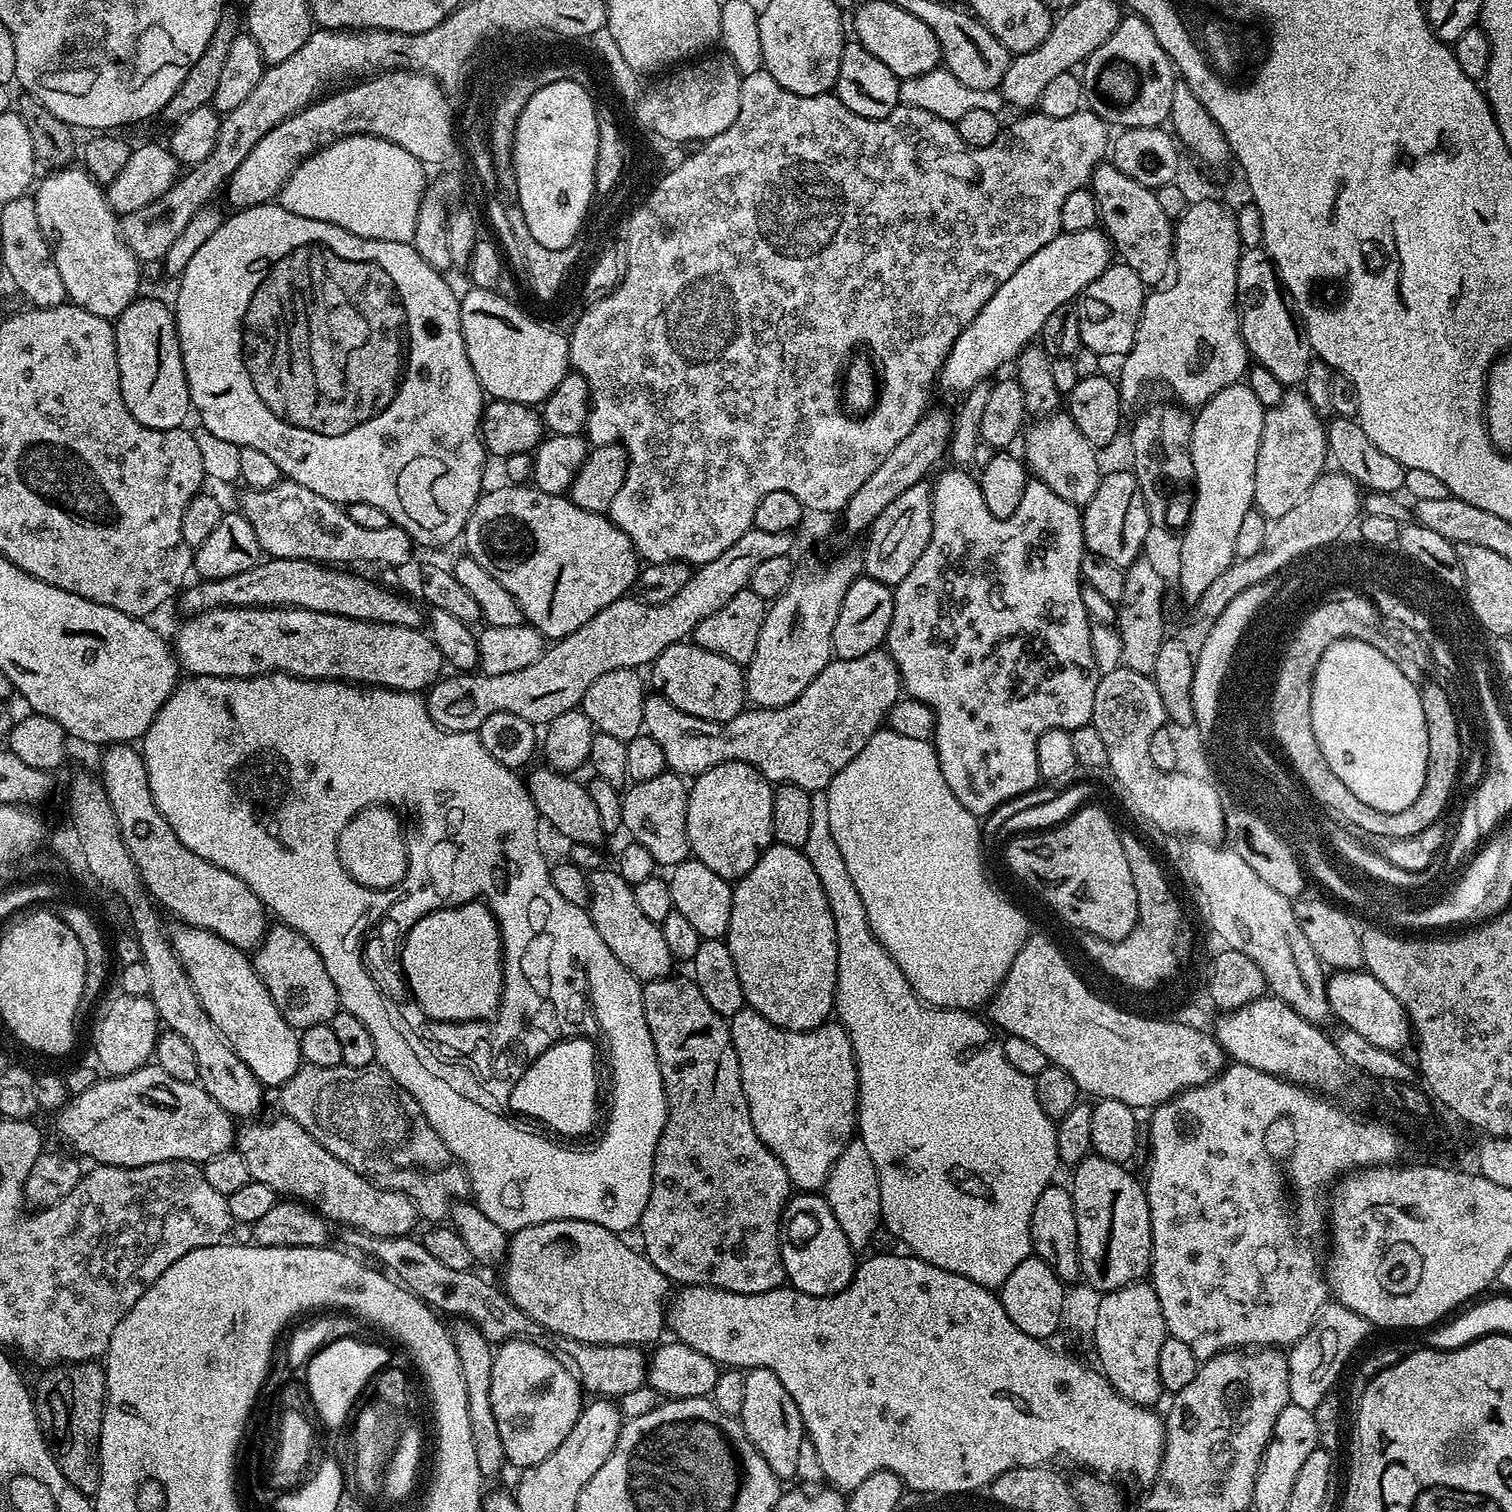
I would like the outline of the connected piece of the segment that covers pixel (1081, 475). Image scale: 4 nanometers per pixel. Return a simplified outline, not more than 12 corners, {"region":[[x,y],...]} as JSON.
{"region":[[1067,411],[1029,423],[1022,459],[1058,498],[1083,506],[1102,475]]}

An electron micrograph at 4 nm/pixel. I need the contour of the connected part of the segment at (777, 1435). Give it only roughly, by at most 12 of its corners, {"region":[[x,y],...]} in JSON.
{"region":[[744,1372],[738,1417],[781,1481],[798,1470],[802,1414],[778,1374]]}

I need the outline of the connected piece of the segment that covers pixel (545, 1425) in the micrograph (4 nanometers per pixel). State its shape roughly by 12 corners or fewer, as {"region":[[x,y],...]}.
{"region":[[532,1338],[492,1358],[504,1459],[534,1466],[574,1430],[573,1369]]}

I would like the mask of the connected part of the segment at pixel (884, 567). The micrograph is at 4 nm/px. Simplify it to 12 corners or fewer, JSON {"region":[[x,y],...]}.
{"region":[[910,486],[866,533],[863,575],[895,586],[926,550],[932,489]]}

